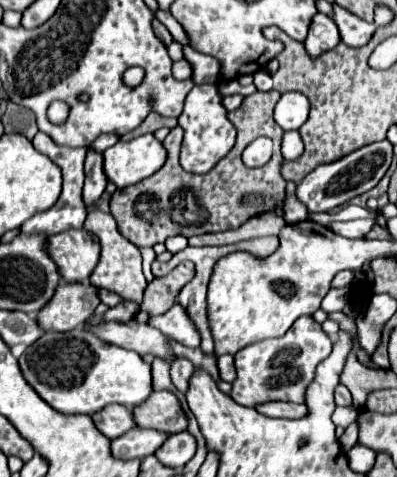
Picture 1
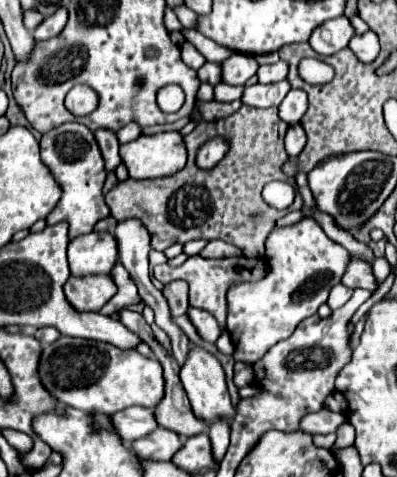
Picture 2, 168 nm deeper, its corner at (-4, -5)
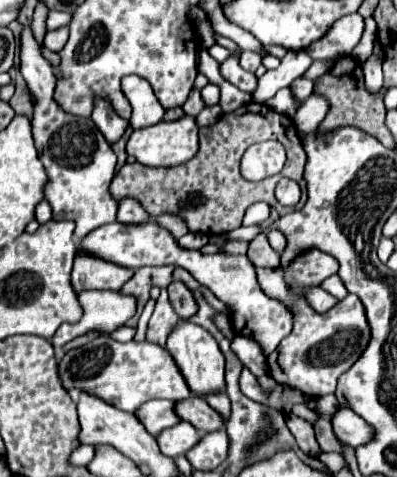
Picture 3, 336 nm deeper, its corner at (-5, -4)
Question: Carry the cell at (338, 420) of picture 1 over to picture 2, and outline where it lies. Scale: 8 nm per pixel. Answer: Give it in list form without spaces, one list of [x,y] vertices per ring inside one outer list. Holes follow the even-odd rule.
[[[340,426],[338,428],[338,440],[336,440],[336,446],[332,450],[338,450],[338,448],[344,448],[344,446],[350,446],[354,442],[354,428],[352,426]]]

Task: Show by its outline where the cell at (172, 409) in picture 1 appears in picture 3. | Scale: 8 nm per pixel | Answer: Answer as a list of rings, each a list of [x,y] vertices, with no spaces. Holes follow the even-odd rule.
[[[185,399],[177,403],[177,413],[181,419],[193,423],[203,433],[211,433],[225,427],[225,419],[213,407],[207,405],[205,399]]]

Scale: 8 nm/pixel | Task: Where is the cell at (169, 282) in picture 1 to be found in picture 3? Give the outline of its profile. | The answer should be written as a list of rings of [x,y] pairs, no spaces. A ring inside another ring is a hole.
[[[173,281],[167,289],[169,289],[171,305],[173,305],[175,313],[177,313],[181,319],[189,319],[191,315],[197,313],[197,301],[195,301],[191,289],[185,287],[185,283]]]

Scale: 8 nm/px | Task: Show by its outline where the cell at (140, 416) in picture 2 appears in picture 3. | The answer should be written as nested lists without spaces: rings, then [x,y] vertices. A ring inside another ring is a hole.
[[[165,399],[147,401],[145,405],[141,405],[139,411],[135,411],[135,415],[151,435],[159,435],[163,429],[173,427],[181,421],[181,417],[175,413],[175,401]]]

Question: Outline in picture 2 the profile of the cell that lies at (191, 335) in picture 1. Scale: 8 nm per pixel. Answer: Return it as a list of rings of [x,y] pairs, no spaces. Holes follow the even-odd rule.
[[[190,308],[188,310],[188,318],[192,320],[192,324],[196,324],[196,330],[200,332],[200,336],[204,336],[204,340],[208,342],[216,342],[216,338],[220,336],[220,326],[214,320],[214,316],[210,316],[204,310],[198,308]]]

